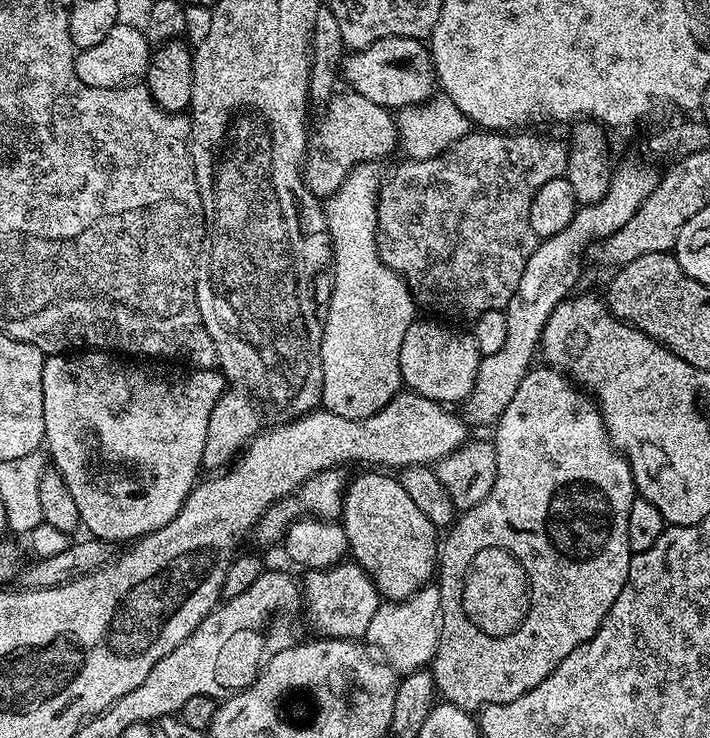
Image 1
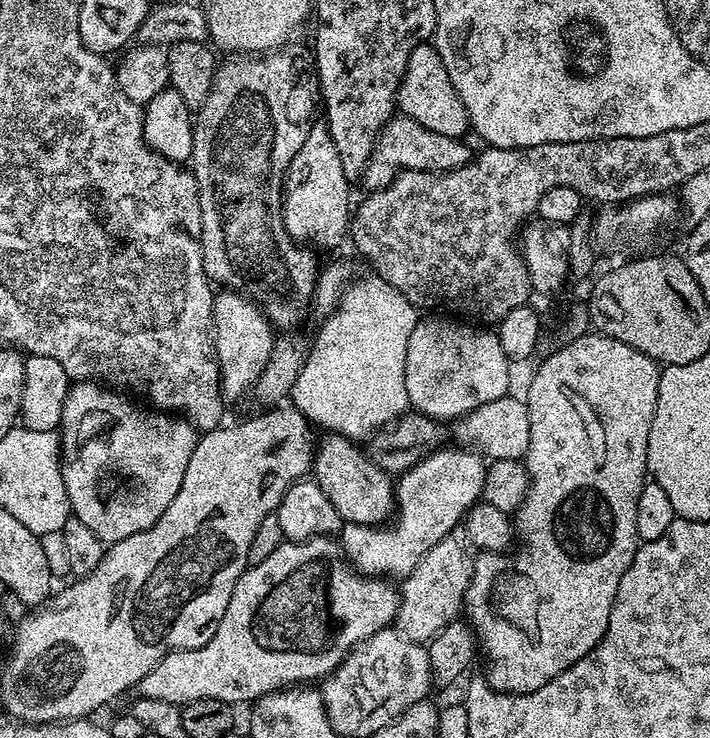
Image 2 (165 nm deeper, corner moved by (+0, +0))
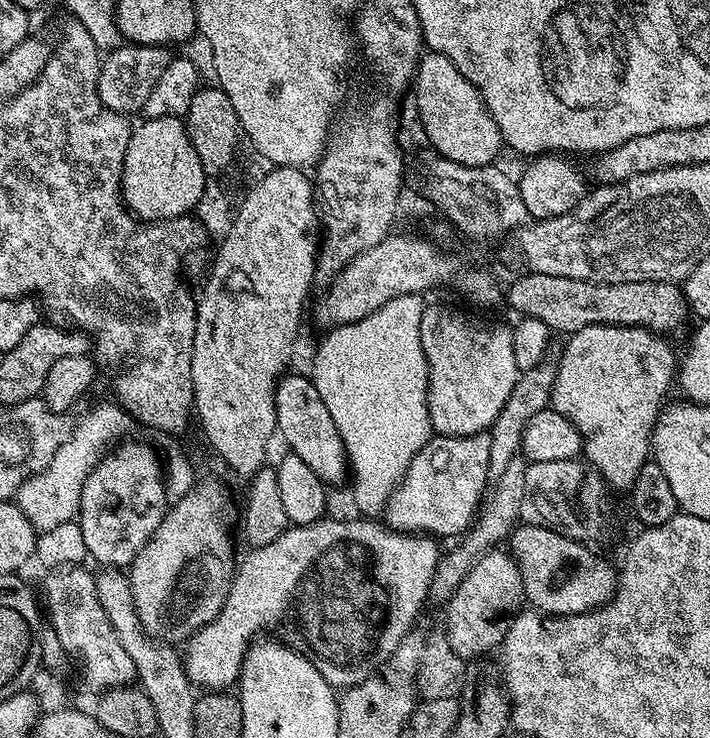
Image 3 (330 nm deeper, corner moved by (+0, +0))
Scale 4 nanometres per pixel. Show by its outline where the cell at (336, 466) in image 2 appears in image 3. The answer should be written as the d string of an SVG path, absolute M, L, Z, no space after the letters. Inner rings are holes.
M285 375L276 386L276 431L279 439L288 443L287 451L293 456L302 458L314 474L325 486L345 483L349 475L348 455L344 452L342 434L338 434L338 426L334 426L334 418L330 418L330 410L326 410L326 402L322 402L322 394L313 386L307 375Z

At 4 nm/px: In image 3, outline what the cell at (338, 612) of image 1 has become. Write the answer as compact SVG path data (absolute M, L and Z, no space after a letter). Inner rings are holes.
M488 432L473 436L433 435L426 446L414 454L406 474L400 479L400 485L384 505L383 523L395 532L427 534L433 538L459 537L472 527L485 499L490 484L489 466Z

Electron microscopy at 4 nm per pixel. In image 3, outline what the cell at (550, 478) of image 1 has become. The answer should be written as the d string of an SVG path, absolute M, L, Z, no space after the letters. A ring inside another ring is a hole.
M591 324L571 333L567 340L568 345L563 345L560 353L550 407L579 430L583 459L600 472L604 481L613 489L631 489L638 478L638 470L649 463L652 429L665 407L664 395L671 384L673 387L678 356L672 353L663 335L625 324Z

